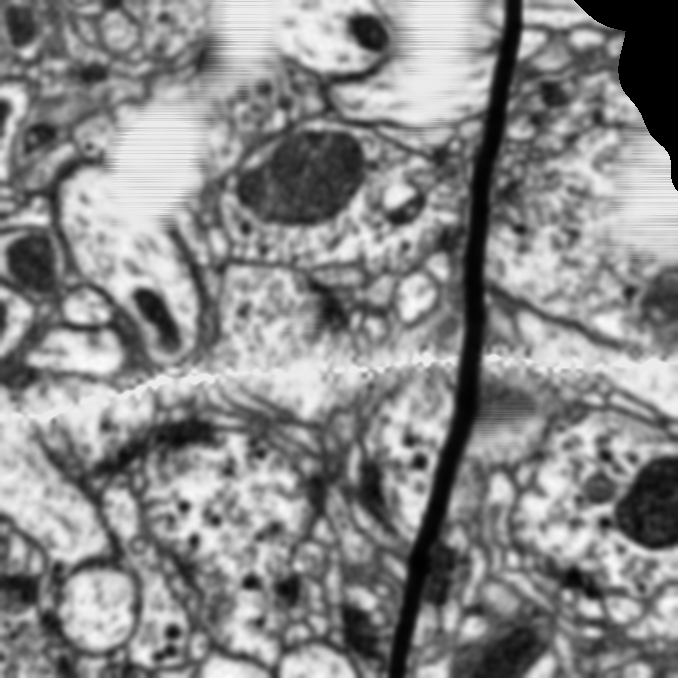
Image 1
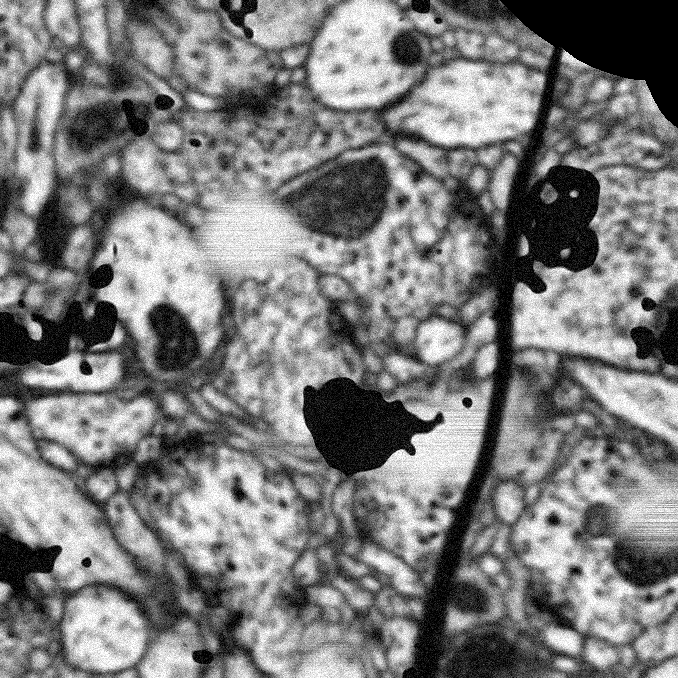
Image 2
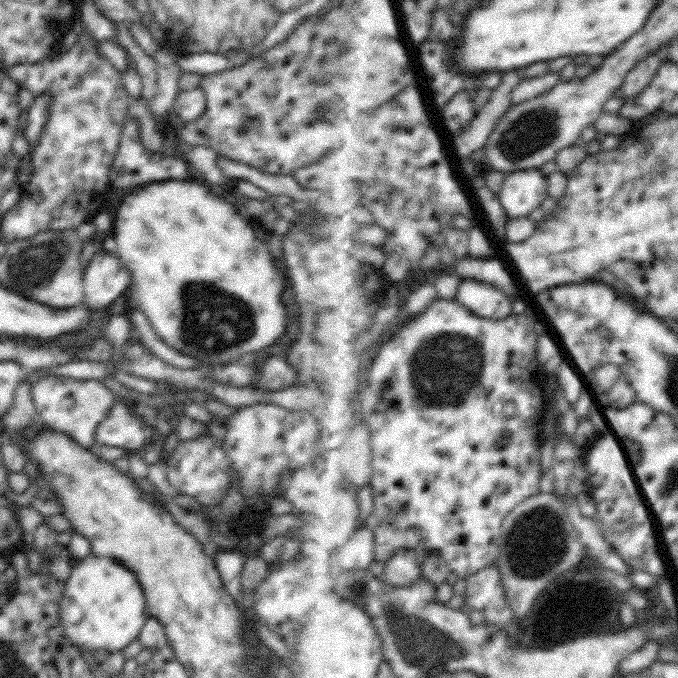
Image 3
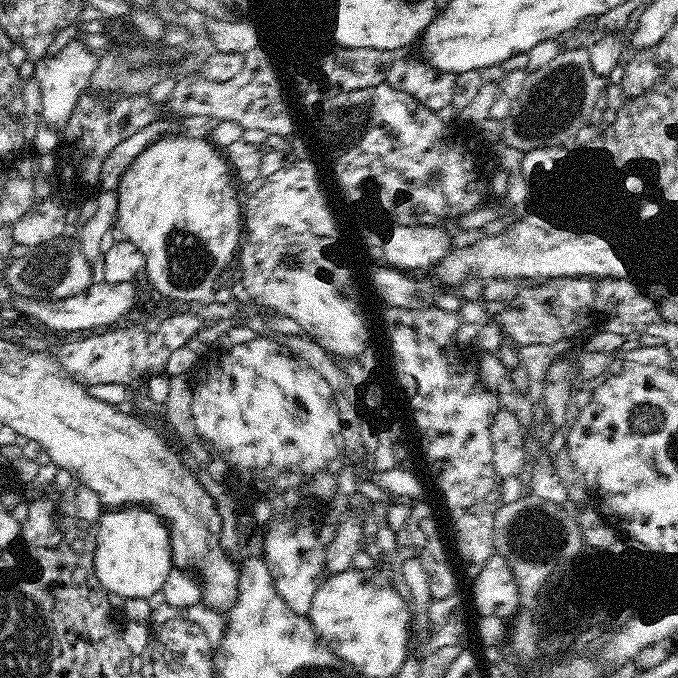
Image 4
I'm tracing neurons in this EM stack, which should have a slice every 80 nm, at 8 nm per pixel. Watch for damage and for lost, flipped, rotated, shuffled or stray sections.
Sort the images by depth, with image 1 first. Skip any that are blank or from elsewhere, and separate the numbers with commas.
1, 2, 4, 3

